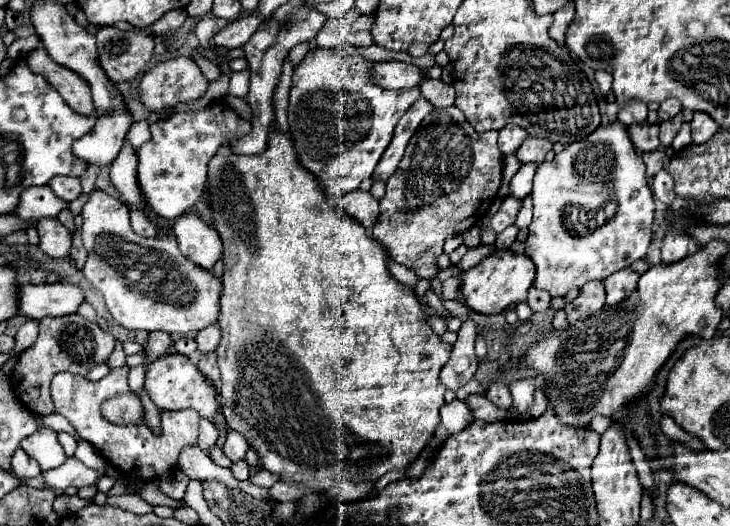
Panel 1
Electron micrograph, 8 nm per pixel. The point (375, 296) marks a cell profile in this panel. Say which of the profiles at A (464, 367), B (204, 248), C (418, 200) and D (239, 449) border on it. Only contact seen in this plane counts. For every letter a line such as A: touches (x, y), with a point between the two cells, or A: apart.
A: touches (442, 368)
B: touches (220, 239)
C: touches (380, 244)
D: touches (242, 435)

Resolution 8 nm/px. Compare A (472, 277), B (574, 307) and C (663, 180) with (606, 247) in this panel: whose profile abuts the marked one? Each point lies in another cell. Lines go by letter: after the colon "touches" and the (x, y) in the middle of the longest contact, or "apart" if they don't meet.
A: touches (532, 264)
B: touches (590, 280)
C: touches (651, 189)

